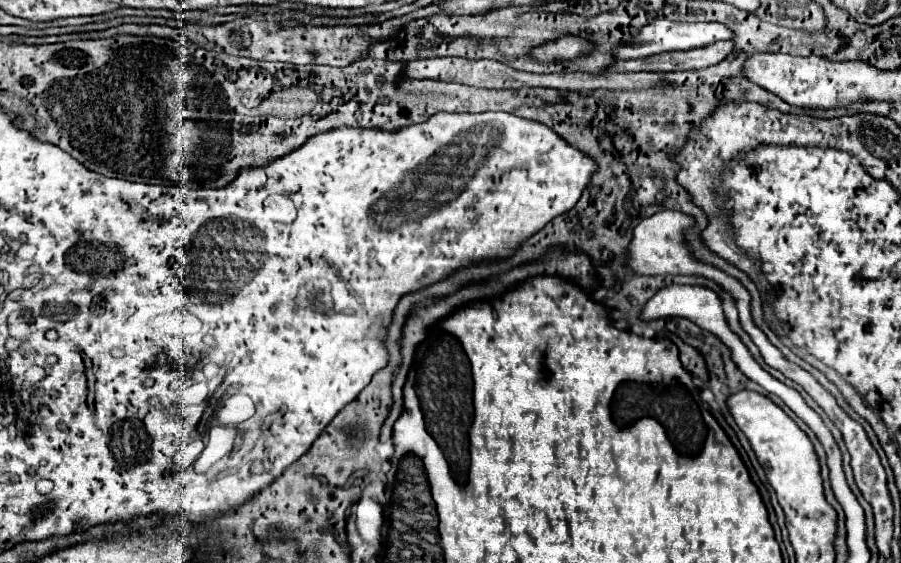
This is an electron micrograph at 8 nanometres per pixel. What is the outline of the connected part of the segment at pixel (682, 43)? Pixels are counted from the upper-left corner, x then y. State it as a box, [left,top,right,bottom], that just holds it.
[615,20,733,60]

